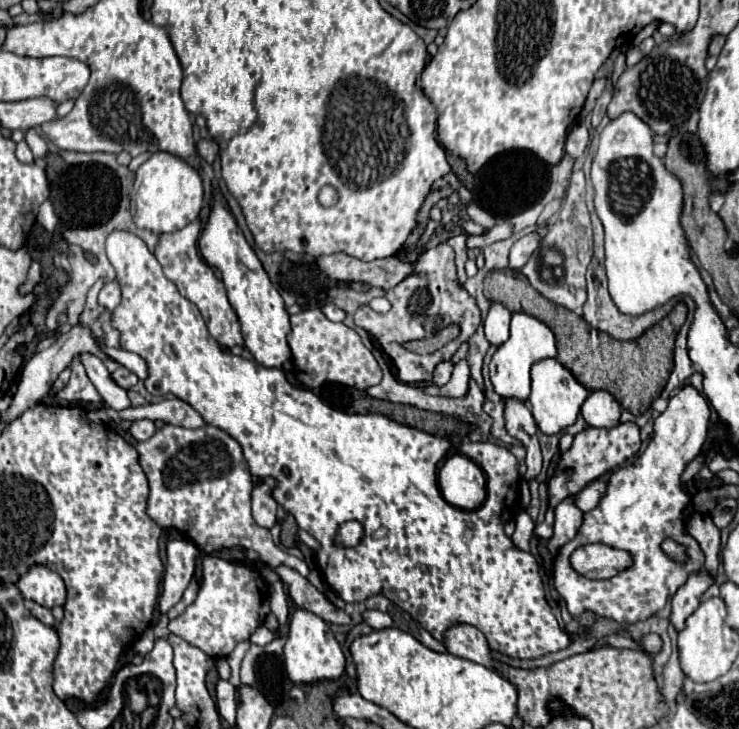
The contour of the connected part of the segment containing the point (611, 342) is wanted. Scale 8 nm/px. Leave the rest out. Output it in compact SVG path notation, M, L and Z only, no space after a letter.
M494 271L486 275L484 281L484 295L490 301L502 303L506 309L524 311L544 325L552 329L556 335L558 345L558 361L570 369L570 373L584 385L588 391L604 389L616 397L616 401L628 409L632 415L642 415L650 409L652 401L658 399L660 391L664 389L668 375L674 367L674 341L676 341L676 327L672 325L670 317L664 317L660 323L650 327L640 339L634 341L616 341L606 333L592 331L580 315L554 305L546 297L542 297L522 273L514 271Z

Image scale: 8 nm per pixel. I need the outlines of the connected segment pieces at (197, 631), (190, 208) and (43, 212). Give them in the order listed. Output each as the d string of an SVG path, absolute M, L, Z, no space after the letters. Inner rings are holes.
M206 555L202 561L202 585L198 589L196 601L186 607L186 611L172 619L168 629L170 633L182 637L192 647L202 649L208 657L228 657L232 649L248 639L256 627L262 625L262 611L264 617L270 613L268 601L268 587L262 583L260 575L246 565L230 563L226 559ZM256 581L258 581L258 603L256 603Z
M158 151L136 171L132 193L132 217L134 223L152 233L172 233L194 221L204 205L204 185L200 173L184 159Z
M44 201L44 203L40 205L38 223L40 223L46 231L52 231L52 233L56 231L56 227L58 227L58 215L54 213L54 207L52 207L50 201Z

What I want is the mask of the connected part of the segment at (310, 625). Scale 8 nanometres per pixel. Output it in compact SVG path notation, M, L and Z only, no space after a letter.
M296 607L290 619L290 629L288 629L286 645L284 645L284 663L286 663L288 677L296 685L306 685L306 683L314 683L320 679L338 679L344 673L346 659L328 623L324 623L314 613L302 607Z

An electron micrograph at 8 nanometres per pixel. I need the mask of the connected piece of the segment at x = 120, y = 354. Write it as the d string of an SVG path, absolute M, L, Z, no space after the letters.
M102 345L102 351L108 357L116 359L120 365L124 365L128 371L132 371L134 375L138 375L138 379L146 379L146 363L136 353L130 353L130 351L124 351L124 349L110 349L106 345Z

